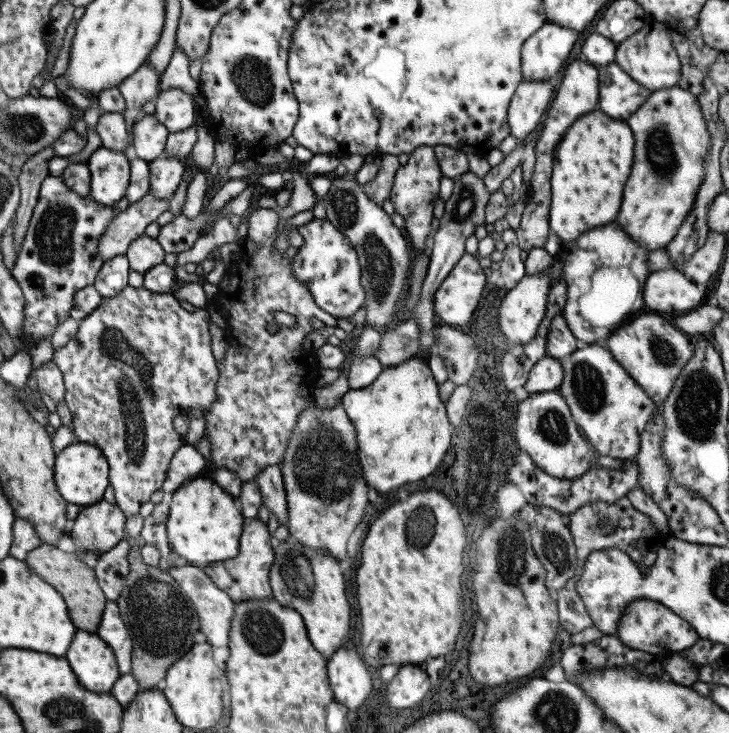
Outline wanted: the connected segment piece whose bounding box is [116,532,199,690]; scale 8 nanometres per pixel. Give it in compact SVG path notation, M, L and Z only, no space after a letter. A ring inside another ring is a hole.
M126 532L124 535L126 537L122 539L125 539L130 546L127 550L127 556L125 556L125 559L128 560L128 575L125 577L123 588L116 603L120 610L121 620L125 624L125 628L128 629L128 636L131 639L130 673L135 677L139 690L153 689L165 676L168 666L171 666L178 658L191 650L193 636L197 634L199 628L198 618L192 603L178 590L178 584L174 582L173 578L157 567L144 564L141 561L141 555L139 555L141 546L135 545L134 538Z

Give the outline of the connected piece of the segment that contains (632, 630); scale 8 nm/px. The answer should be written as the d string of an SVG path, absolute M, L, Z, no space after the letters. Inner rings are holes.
M638 598L636 601L626 604L619 617L616 630L615 636L623 646L649 654L675 653L690 647L699 639L688 622L679 618L666 606L646 598Z

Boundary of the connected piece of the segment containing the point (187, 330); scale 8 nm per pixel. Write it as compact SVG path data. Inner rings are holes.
M128 284L122 288L115 296L104 298L92 315L78 321L78 329L75 337L60 348L53 348L52 361L59 372L61 372L64 387L64 403L69 409L73 434L78 442L91 444L97 447L106 458L108 464L108 481L113 487L115 504L121 509L124 517L137 514L139 506L148 502L150 494L157 489L162 488L162 482L166 475L166 470L172 457L172 454L185 444L184 437L181 437L173 430L172 420L177 414L185 413L191 408L198 408L203 415L208 413L213 401L216 399L215 384L218 379L218 370L216 361L211 354L209 335L209 312L202 308L196 308L193 311L183 309L177 299L169 293L154 293L149 289L133 288Z

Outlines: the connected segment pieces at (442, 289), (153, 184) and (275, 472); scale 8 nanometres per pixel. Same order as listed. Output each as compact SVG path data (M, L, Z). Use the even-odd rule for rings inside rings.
M464 252L433 294L437 322L449 326L465 324L481 298L485 278L477 257Z
M160 156L147 164L149 167L149 191L155 198L167 200L172 198L173 192L175 192L177 184L181 180L181 175L186 173L185 161L185 158L177 160L177 158L169 158L169 156Z
M266 466L260 470L260 473L257 473L255 481L261 493L262 504L277 517L279 525L287 526L288 508L280 467Z

